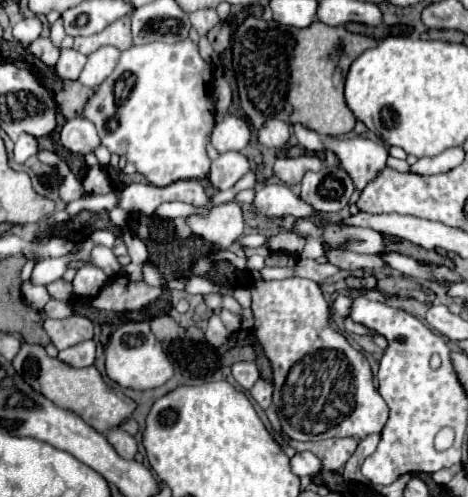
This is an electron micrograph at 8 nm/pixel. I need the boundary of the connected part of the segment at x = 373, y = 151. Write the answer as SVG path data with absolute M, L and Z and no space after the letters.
M325 137L323 143L327 149L335 151L335 155L339 157L341 165L351 175L351 179L359 191L387 167L389 149L373 139Z

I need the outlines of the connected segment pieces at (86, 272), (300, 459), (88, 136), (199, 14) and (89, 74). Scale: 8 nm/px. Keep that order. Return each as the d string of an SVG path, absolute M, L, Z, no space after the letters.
M85 265L77 271L73 279L73 293L77 297L95 297L95 293L99 293L99 289L107 285L107 281L109 281L109 275L105 275L99 267Z
M311 451L295 453L289 459L289 465L291 465L291 471L295 475L299 475L299 477L303 477L303 475L315 475L315 473L321 471L321 461Z
M75 117L65 121L61 129L61 145L73 153L91 153L99 145L99 137L95 125L83 117Z
M201 9L201 11L193 11L193 13L189 15L189 19L191 19L193 29L195 29L201 37L205 37L205 35L209 33L209 29L213 29L213 27L219 23L219 17L217 17L215 9Z
M99 47L95 53L87 57L87 63L79 75L79 81L91 89L99 87L115 69L121 51L115 47Z

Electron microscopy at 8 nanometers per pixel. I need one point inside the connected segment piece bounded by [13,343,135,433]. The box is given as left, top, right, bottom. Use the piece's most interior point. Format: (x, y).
(81, 390)

